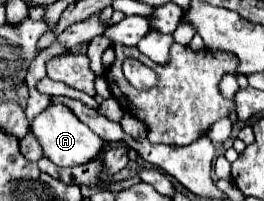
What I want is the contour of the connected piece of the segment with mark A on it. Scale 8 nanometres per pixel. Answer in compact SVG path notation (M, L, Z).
M54 102L46 110L42 110L32 120L30 132L40 142L44 156L48 160L52 160L56 166L76 166L76 164L88 162L90 158L94 158L94 154L98 154L106 146L106 140L102 140L98 134L94 134L84 122L80 122L76 118L76 114L72 110L68 110L60 102Z

